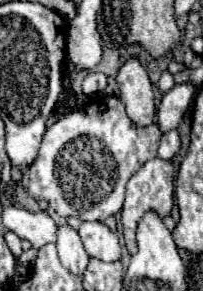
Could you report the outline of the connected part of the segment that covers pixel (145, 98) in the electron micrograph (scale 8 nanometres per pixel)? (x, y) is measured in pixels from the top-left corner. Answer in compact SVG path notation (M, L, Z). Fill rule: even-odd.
M131 58L127 60L127 64L119 70L117 74L117 84L119 84L119 98L123 100L125 108L127 108L127 114L155 114L155 96L153 96L153 86L149 82L149 76L147 76L147 70L139 64L137 58Z

